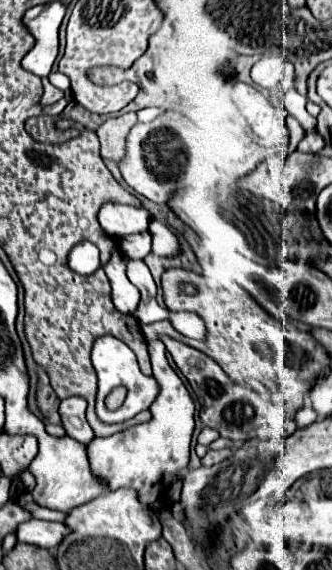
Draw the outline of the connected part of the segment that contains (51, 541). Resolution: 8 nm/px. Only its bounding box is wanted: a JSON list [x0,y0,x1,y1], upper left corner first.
[17,519,71,547]

